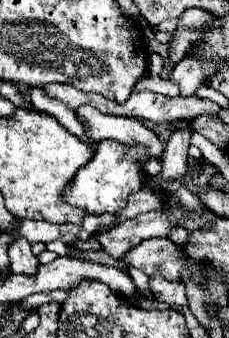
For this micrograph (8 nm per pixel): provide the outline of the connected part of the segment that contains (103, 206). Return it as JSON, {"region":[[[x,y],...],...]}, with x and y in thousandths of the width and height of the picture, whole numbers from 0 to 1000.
{"region":[[[445,414],[419,432],[410,467],[341,503],[306,550],[279,562],[279,586],[306,609],[358,615],[376,633],[454,633],[454,627],[524,627],[550,615],[550,586],[585,574],[585,562],[620,556],[620,503],[638,485],[638,444],[611,432],[533,432],[498,414]]]}

